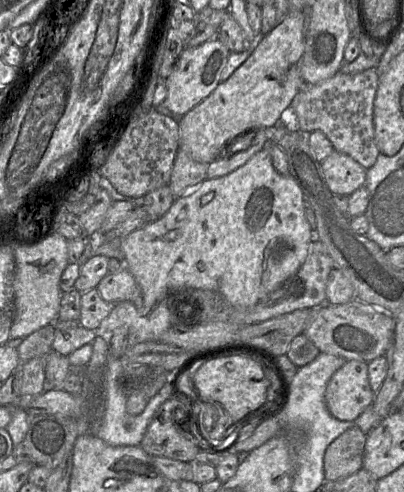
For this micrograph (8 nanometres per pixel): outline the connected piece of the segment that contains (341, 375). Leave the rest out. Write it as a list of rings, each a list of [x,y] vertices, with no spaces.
[[[350,360],[330,378],[325,403],[330,414],[340,421],[355,420],[374,401],[368,377],[368,363]]]

